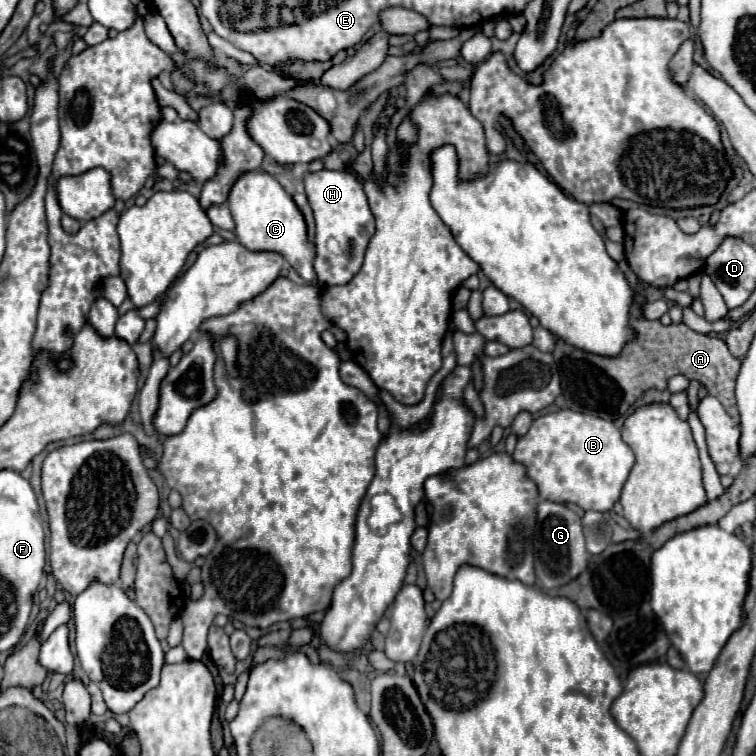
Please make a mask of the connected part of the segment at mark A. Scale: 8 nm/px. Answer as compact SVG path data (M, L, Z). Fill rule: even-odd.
M630 318L628 324L634 330L634 340L626 342L618 356L598 356L558 338L552 354L560 368L566 408L594 414L604 420L616 420L624 416L626 410L646 390L650 388L666 390L668 378L684 374L688 380L702 382L708 394L716 396L726 408L726 412L734 420L738 420L734 386L740 362L730 354L726 342L722 342L716 336L698 334L690 330L686 324L664 326L660 324L660 320L644 320L644 318Z

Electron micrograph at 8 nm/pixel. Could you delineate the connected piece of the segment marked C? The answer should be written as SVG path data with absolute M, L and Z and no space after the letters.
M268 172L240 174L228 194L228 208L236 222L234 232L240 244L250 250L272 250L282 254L302 278L316 284L316 272L312 266L314 246L308 240L304 216L274 176L270 176Z

